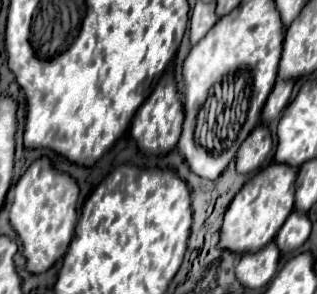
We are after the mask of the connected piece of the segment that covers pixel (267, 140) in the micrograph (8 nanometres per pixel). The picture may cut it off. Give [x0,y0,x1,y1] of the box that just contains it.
[237,123,273,173]

